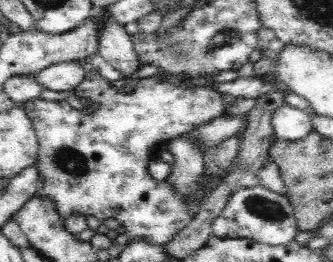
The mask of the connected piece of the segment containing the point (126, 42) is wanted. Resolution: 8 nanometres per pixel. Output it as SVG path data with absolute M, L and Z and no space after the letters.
M108 21L99 30L98 42L98 53L104 60L119 70L124 79L132 79L141 64L133 40L124 29L124 25Z

